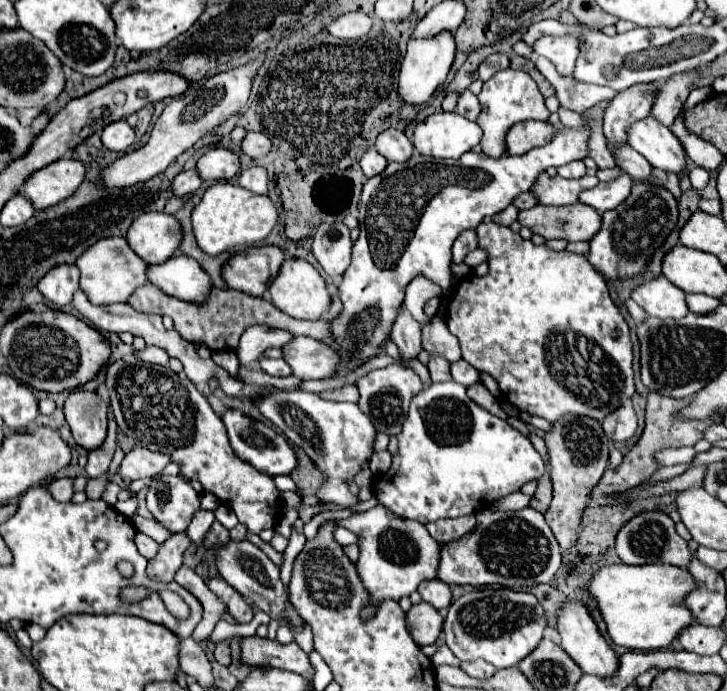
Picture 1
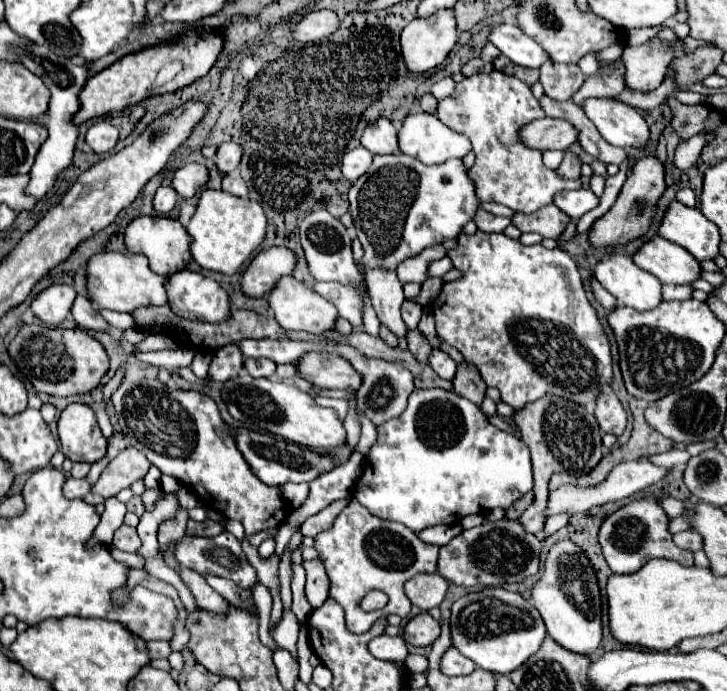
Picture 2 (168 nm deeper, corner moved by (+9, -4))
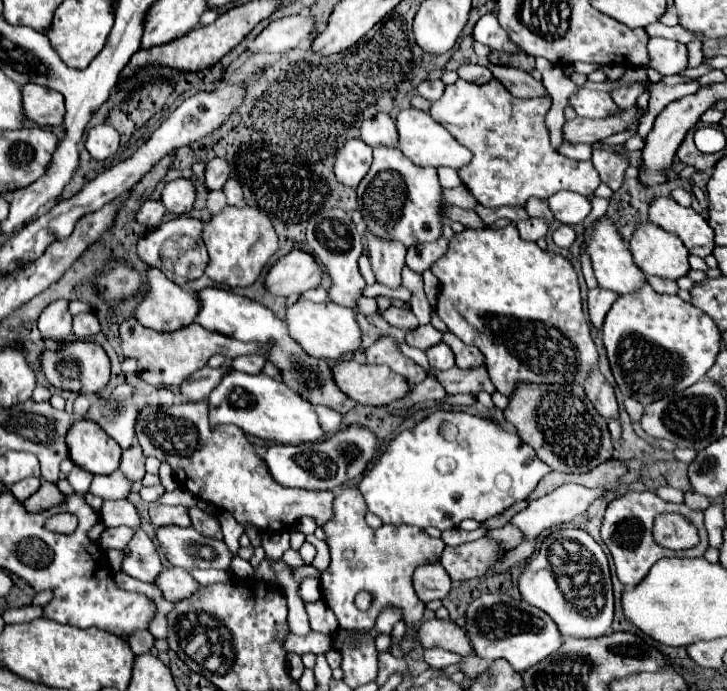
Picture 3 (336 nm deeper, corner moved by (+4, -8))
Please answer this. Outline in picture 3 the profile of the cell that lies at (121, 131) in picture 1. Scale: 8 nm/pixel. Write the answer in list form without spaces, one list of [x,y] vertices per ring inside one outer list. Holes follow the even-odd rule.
[[[94,126],[88,130],[86,150],[96,160],[106,160],[112,154],[116,154],[118,144],[120,144],[120,134],[112,126]]]

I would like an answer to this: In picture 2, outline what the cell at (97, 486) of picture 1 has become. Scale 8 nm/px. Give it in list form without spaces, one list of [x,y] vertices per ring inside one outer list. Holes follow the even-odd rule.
[[[125,448],[117,458],[113,458],[101,472],[101,478],[93,486],[93,494],[103,498],[115,496],[123,488],[141,480],[149,470],[149,460],[137,448]]]

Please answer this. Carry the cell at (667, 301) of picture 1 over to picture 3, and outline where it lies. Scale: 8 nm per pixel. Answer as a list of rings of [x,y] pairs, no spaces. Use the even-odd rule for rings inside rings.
[[[600,218],[584,230],[584,236],[590,236],[588,238],[588,254],[592,258],[594,274],[596,274],[600,288],[606,288],[606,290],[612,290],[612,292],[624,296],[624,294],[636,294],[646,284],[644,272],[634,264],[632,254],[628,250],[628,244],[620,240],[614,222]]]

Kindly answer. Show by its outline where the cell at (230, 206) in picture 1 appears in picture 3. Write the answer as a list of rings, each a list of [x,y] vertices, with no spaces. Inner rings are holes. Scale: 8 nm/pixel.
[[[226,206],[218,214],[214,214],[202,230],[202,240],[210,256],[206,274],[214,282],[230,288],[238,288],[238,286],[242,288],[254,284],[254,280],[260,276],[270,256],[278,250],[278,236],[274,232],[270,218],[262,210],[250,206],[246,208]]]

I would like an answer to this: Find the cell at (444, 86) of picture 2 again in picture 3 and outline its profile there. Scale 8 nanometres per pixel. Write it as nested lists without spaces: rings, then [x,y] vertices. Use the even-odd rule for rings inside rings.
[[[442,80],[422,82],[422,84],[418,86],[418,94],[420,94],[420,96],[424,96],[424,98],[428,98],[430,102],[436,102],[436,100],[444,94],[444,88],[446,88],[446,84],[444,84]]]

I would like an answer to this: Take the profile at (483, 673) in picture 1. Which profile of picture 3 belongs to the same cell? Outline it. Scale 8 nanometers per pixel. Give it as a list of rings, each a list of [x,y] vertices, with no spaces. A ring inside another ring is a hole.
[[[430,648],[430,650],[424,650],[424,660],[432,668],[446,668],[446,666],[462,664],[464,656],[454,654],[454,652],[446,652],[446,650],[440,650],[440,648]]]

